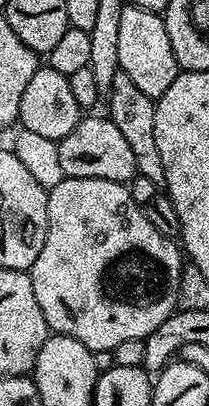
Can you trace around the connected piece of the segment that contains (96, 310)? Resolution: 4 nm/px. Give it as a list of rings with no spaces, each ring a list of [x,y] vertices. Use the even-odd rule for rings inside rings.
[[[66,177],[47,193],[47,240],[28,275],[52,333],[71,336],[91,351],[114,350],[123,340],[143,340],[177,313],[182,247],[139,212],[128,185],[102,178]]]

